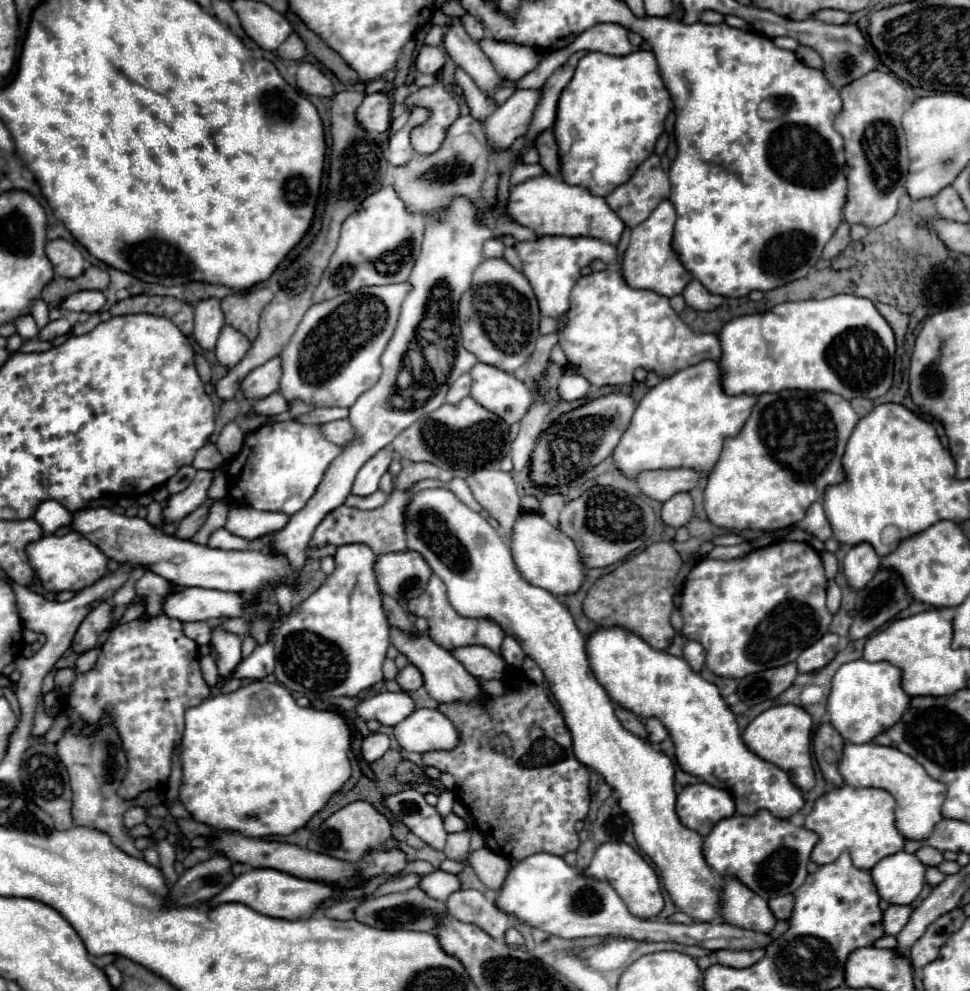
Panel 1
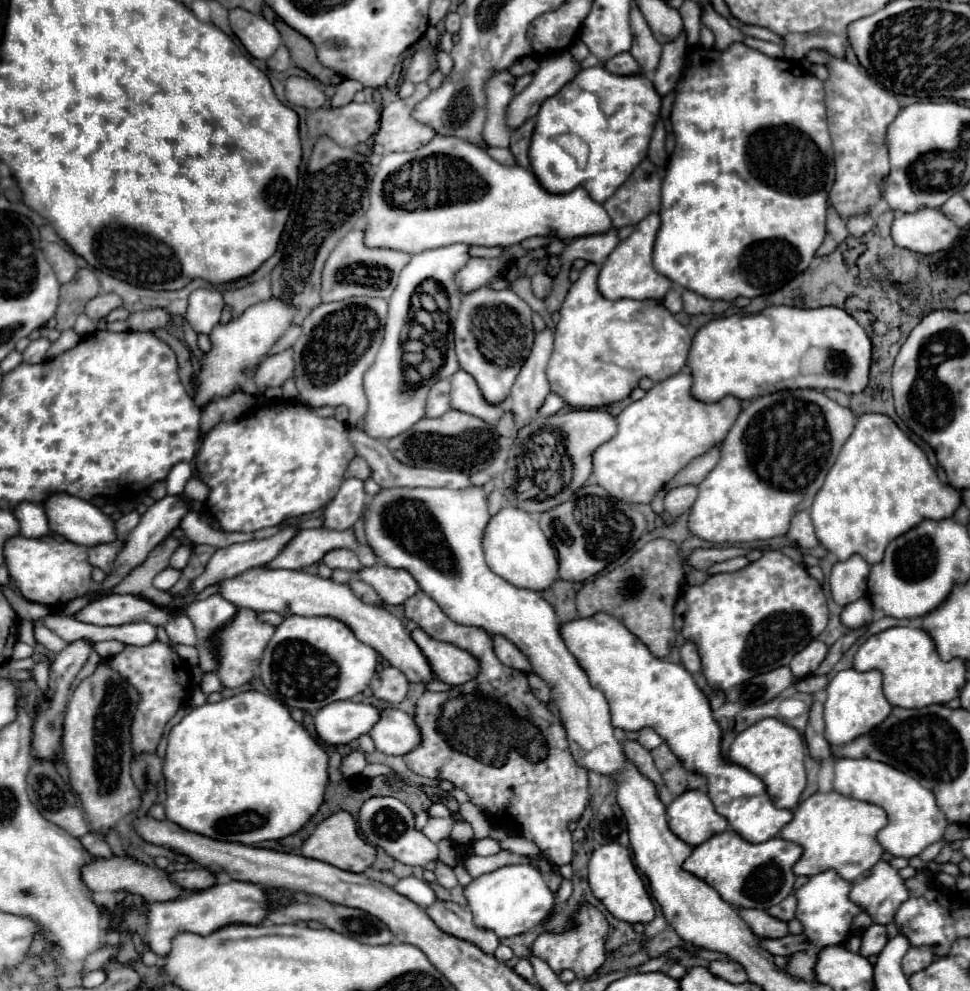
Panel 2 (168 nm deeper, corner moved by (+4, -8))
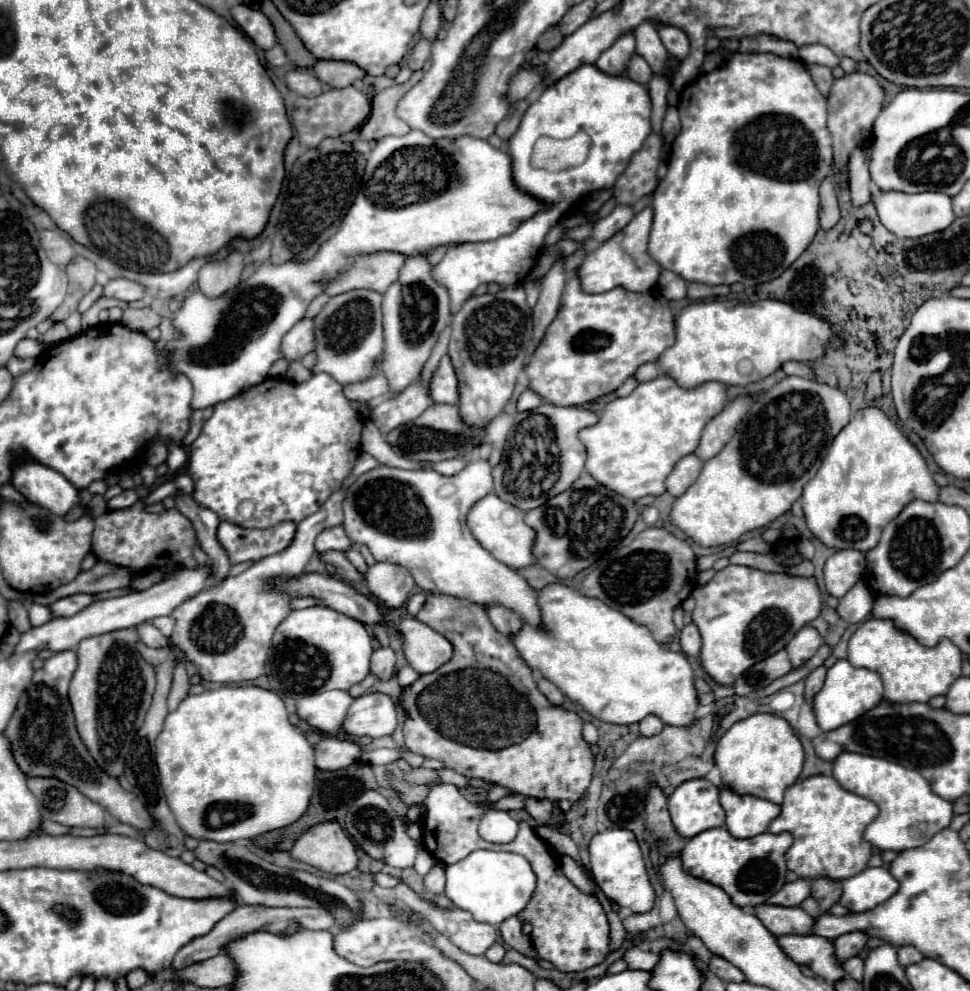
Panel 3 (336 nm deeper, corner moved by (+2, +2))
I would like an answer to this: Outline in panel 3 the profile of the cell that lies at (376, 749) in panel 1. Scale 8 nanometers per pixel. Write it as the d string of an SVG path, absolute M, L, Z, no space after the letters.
M324 737L316 747L316 767L324 771L344 769L362 757L362 749L352 741L342 741L336 737Z

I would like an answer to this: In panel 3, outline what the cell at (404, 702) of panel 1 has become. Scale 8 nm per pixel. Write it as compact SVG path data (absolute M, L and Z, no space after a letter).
M326 691L326 693L302 697L296 703L296 709L298 715L306 719L312 727L328 735L338 735L342 731L344 717L352 701L354 697L348 691Z

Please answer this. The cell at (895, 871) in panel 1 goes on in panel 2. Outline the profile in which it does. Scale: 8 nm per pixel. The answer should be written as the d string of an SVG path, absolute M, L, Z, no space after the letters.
M886 861L874 865L870 875L852 883L850 901L866 911L874 923L888 925L896 909L908 899L904 879Z

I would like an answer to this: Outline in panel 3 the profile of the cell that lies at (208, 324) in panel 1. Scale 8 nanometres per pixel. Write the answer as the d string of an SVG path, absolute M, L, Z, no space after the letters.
M232 253L220 263L206 263L198 273L196 287L206 297L222 297L228 289L234 289L244 269L244 255Z

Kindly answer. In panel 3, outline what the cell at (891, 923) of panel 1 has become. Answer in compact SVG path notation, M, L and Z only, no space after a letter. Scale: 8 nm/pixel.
M852 931L846 935L840 935L838 939L834 939L834 947L836 947L836 955L846 961L854 955L858 955L862 949L866 949L870 935L864 931Z

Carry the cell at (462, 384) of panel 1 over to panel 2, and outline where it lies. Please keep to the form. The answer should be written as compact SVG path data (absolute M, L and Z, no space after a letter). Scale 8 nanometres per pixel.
M438 379L430 393L428 393L428 399L426 399L426 415L424 417L440 417L444 415L450 405L448 405L448 393L450 393L450 383L448 379Z

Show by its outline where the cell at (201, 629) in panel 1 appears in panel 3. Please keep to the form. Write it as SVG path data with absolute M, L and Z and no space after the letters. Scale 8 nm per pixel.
M156 617L156 619L152 619L152 623L162 631L162 635L166 635L166 637L170 637L172 635L172 629L174 629L174 625L176 625L176 621L172 621L172 617Z

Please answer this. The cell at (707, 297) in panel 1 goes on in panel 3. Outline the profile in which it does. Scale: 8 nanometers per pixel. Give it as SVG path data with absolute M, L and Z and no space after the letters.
M688 283L688 299L690 301L708 299L708 297L724 297L728 293L730 293L730 289L726 285L710 287L710 285L702 285L702 283Z

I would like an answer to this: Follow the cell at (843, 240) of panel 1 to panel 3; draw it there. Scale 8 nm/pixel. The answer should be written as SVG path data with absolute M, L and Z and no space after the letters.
M826 177L820 185L820 227L832 229L840 221L840 207L838 207L838 195L834 191L834 185L830 177Z

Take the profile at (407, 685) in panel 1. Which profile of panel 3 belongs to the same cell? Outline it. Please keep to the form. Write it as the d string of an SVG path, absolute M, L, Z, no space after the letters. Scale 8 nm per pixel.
M380 647L372 655L372 675L380 681L388 681L396 675L396 655L390 647Z

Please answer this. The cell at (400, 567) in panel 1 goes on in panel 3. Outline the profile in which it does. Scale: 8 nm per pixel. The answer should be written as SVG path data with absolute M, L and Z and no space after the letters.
M374 563L366 571L372 597L386 607L400 607L414 591L414 577L396 563Z

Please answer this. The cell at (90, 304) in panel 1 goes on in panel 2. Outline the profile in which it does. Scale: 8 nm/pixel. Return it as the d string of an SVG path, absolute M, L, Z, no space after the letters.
M106 293L106 295L98 295L92 301L88 301L86 305L86 313L90 319L98 321L102 317L106 317L110 311L118 309L122 305L122 299L116 293Z

